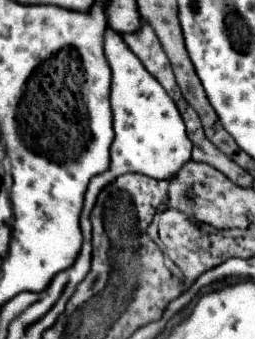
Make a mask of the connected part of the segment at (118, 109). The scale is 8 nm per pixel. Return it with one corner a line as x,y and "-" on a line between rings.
105,29
103,35
103,51
111,69
111,111
113,111
113,143
111,143
111,165
107,173
99,173
99,177
91,179
91,185
85,193
83,213
81,213
81,229
83,229
83,247
79,251
79,257
75,259
75,265
71,269
65,269
63,273
57,273
51,279
51,285
47,285
47,295
59,293
57,301
51,309
57,309
63,313
65,301
75,291
75,285
87,275
89,261
91,261
91,223
89,213
95,205
95,199
99,191
111,183
115,177
123,173
143,173
155,179
169,179
177,173
177,169
191,159
191,141
187,141
183,119
177,111
177,105
171,101
171,97
161,89
159,81
155,81
147,69
143,69
143,63
123,45
123,37
115,33
113,29

